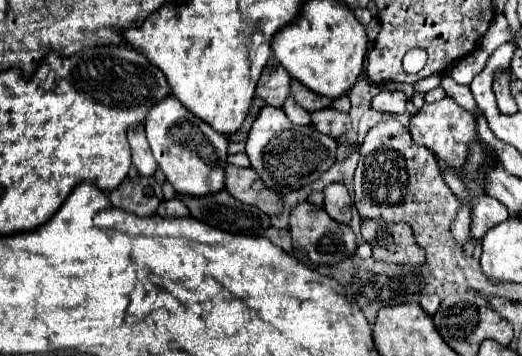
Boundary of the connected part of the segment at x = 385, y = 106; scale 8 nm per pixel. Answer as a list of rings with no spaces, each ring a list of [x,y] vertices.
[[[382,90],[372,98],[372,108],[378,112],[404,114],[408,104],[408,96],[400,90]]]

